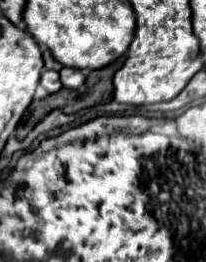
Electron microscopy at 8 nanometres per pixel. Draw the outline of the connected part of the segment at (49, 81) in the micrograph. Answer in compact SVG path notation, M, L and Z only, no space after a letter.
M44 71L42 77L40 77L40 85L42 85L48 93L56 93L56 91L62 87L60 77L58 77L56 71Z

